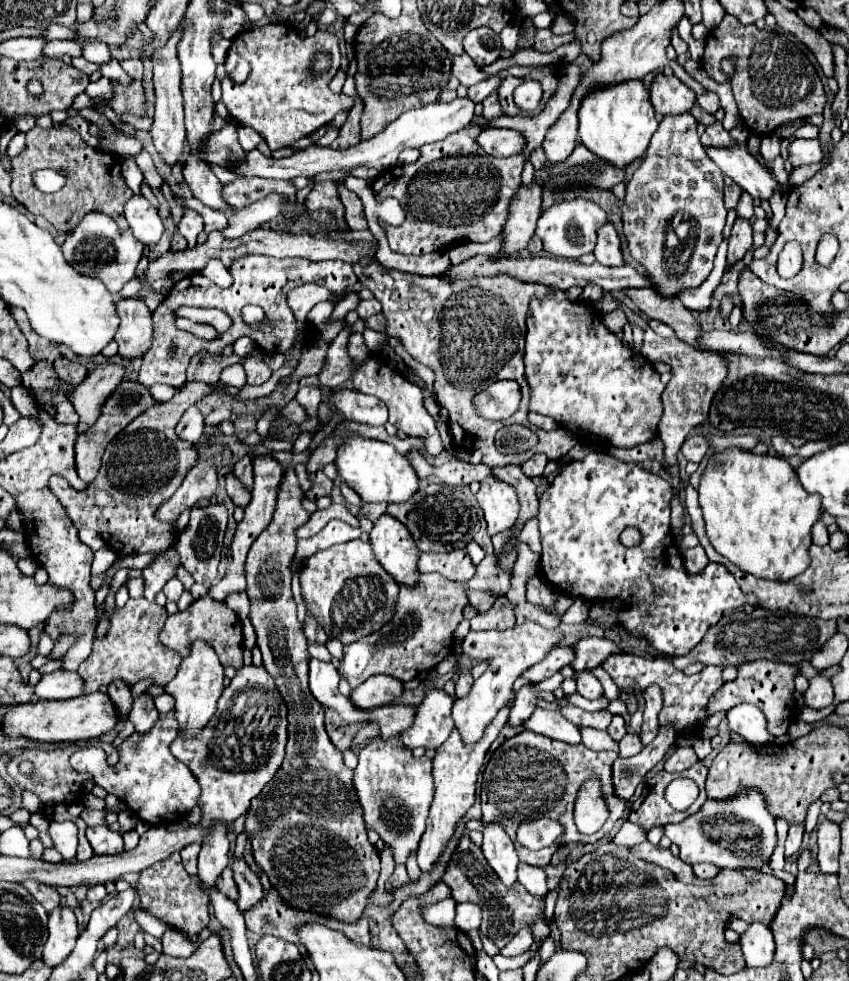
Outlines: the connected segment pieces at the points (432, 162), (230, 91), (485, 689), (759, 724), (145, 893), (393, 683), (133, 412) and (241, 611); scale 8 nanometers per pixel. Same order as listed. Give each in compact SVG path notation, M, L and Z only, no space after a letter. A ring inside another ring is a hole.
M468 124L466 128L450 134L442 142L426 144L420 148L420 158L412 164L398 164L394 168L382 170L382 174L372 182L374 198L380 202L388 196L400 200L402 208L406 208L406 220L398 228L386 228L390 248L400 254L430 254L430 252L444 252L450 246L458 242L490 242L492 238L498 236L502 230L502 222L506 222L506 210L510 204L510 198L514 190L518 190L522 178L522 166L524 166L524 156L512 156L506 160L494 158L486 154L476 138L482 132L478 124ZM456 148L468 148L468 154L456 154Z
M288 24L254 26L240 32L232 40L232 46L226 56L228 74L232 74L238 60L250 62L250 76L242 84L226 76L222 80L222 102L238 124L246 124L262 132L270 150L282 150L294 144L296 140L310 136L320 126L332 122L338 112L350 112L354 106L354 100L350 96L334 94L328 86L340 68L338 38L328 30L318 30L314 36L302 38L300 32ZM326 44L334 44L334 64L326 74L312 76L308 72L310 60L322 48L326 50Z
M524 622L520 626L514 626L510 630L490 630L490 632L468 632L468 636L464 638L462 650L464 654L474 654L476 658L492 658L490 668L474 682L470 694L462 700L454 702L452 708L452 718L456 724L456 730L462 736L464 744L476 744L482 740L484 730L488 728L488 724L496 718L498 710L506 708L510 698L512 698L512 684L514 680L528 670L530 666L534 666L536 662L540 662L550 648L562 640L562 632L558 628L554 630L546 630L534 622Z
M738 704L726 712L730 722L730 730L742 734L750 744L764 746L774 740L774 736L766 730L766 718L754 704Z
M172 854L170 858L156 862L154 866L146 868L140 872L140 882L142 894L140 894L140 908L162 922L170 924L176 930L186 930L192 940L196 940L198 932L208 926L208 902L210 898L206 892L200 888L200 878L190 876L180 860L180 854Z
M374 676L362 682L362 686L354 688L350 694L350 700L358 704L358 708L370 710L370 708L392 704L402 694L404 694L402 680L390 678L390 676Z
M128 374L124 378L124 382L108 396L108 400L100 406L100 416L98 420L94 422L94 426L90 426L86 432L80 434L78 442L76 442L76 470L78 470L78 476L82 480L86 480L88 484L96 478L98 470L100 470L100 458L104 454L104 448L108 446L108 442L122 430L126 428L134 418L138 418L142 412L150 410L156 400L152 398L150 390L146 386L142 386L138 380L134 380L136 374Z
M246 591L234 592L229 594L225 602L228 607L231 608L240 620L248 618L250 611L250 600L246 594Z

